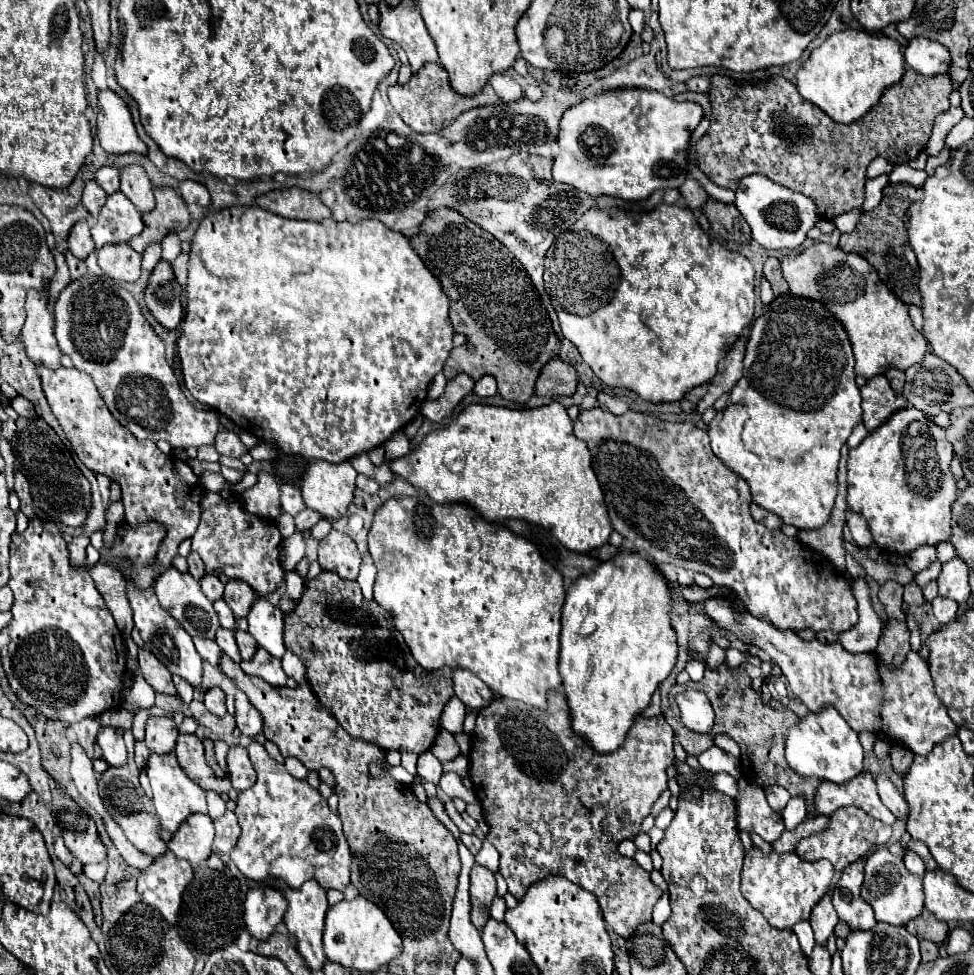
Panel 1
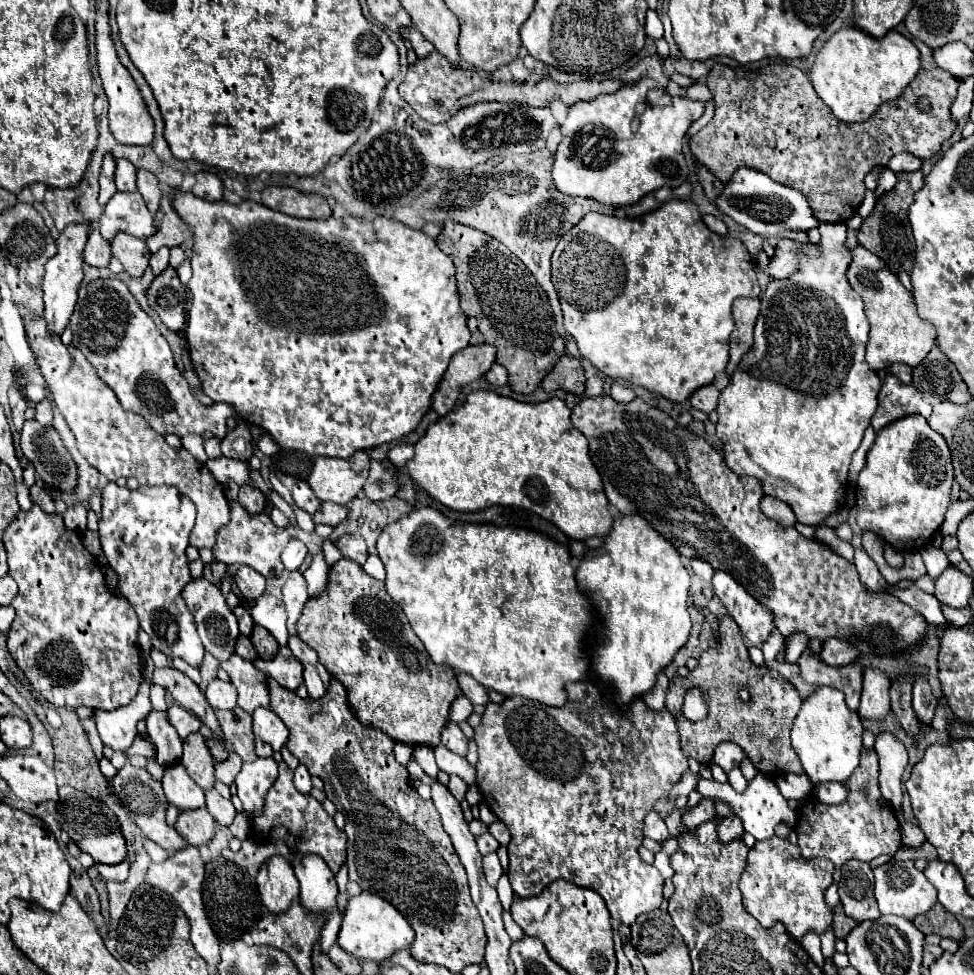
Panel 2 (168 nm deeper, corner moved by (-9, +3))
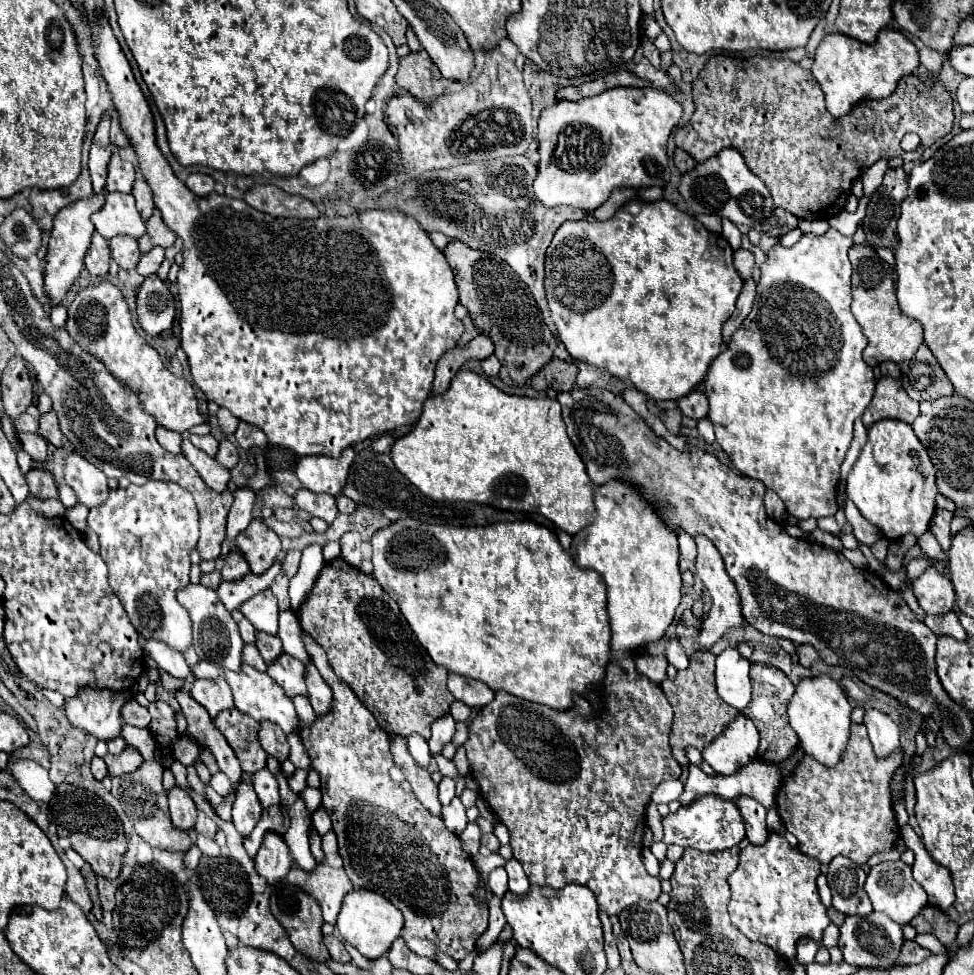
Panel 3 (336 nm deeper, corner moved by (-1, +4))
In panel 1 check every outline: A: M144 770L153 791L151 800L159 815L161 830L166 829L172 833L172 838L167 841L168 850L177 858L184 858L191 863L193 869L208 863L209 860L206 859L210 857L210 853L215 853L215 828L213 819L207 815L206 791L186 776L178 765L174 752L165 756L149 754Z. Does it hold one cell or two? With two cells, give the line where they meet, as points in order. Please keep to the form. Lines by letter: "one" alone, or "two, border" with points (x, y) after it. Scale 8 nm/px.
A: two, border (206, 814), (202, 812), (190, 814), (172, 834)

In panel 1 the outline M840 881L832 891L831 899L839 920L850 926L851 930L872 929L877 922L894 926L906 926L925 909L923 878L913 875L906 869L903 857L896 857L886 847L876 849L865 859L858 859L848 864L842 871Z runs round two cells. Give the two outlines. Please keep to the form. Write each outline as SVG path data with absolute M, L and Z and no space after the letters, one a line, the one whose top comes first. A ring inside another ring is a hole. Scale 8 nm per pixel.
M886 847L876 849L865 859L862 898L874 908L877 922L906 926L925 909L923 878L906 869L903 857L896 857Z
M858 859L853 861L848 864L847 867L841 871L841 873L842 877L840 877L840 881L836 883L834 891L832 891L831 895L832 903L834 904L834 909L836 909L839 920L847 923L851 930L872 929L872 926L877 923L874 908L872 908L872 905L868 904L868 902L862 898L861 894L861 888L865 875L865 860Z

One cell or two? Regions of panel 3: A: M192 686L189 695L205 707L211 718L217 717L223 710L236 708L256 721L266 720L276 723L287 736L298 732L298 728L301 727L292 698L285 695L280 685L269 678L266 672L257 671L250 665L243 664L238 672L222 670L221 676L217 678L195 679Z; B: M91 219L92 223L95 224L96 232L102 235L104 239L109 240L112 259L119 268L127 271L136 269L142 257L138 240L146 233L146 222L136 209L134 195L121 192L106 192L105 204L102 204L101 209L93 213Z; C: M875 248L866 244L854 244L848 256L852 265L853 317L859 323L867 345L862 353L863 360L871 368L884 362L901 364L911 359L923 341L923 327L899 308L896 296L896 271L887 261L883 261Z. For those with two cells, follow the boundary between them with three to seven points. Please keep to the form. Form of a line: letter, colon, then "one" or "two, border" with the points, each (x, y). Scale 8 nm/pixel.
A: two, border (221, 674), (230, 689), (234, 707)
B: two, border (109, 240), (118, 234), (127, 234), (137, 240)
C: one

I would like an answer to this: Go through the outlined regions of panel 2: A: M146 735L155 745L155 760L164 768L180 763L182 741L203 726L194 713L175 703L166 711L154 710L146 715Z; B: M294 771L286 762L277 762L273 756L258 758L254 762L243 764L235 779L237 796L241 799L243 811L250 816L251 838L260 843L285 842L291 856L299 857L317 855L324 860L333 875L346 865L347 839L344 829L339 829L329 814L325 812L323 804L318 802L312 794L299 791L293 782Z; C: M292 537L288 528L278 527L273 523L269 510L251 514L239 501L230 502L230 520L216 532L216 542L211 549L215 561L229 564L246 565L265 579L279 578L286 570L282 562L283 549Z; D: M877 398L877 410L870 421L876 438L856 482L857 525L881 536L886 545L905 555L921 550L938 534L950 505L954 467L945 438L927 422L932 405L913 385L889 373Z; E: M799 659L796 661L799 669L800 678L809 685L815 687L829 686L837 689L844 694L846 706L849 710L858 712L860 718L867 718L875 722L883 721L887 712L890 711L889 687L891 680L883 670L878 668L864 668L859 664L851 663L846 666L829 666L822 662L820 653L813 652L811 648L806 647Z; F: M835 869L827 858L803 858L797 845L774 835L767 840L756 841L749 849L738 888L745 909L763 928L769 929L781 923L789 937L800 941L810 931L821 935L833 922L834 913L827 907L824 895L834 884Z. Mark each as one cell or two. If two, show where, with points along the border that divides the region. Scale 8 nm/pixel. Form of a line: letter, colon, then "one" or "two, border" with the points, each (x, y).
A: two, border (166, 710), (168, 721), (176, 729), (181, 741)
B: two, border (278, 762), (276, 777), (264, 796), (263, 806), (250, 817)
C: one
D: two, border (926, 418), (917, 413), (904, 415), (876, 431)
E: two, border (864, 669), (862, 690), (858, 711)
F: one

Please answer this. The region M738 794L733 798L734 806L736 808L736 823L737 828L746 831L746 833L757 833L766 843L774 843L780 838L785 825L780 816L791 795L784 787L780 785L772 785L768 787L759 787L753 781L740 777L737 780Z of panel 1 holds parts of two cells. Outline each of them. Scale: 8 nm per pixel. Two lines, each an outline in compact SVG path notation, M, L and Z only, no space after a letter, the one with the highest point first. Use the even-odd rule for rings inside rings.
M740 777L737 786L738 794L733 798L737 828L748 834L757 833L766 843L774 843L785 831L785 825L780 814L769 808L765 788L746 777Z
M772 785L765 787L765 796L769 808L781 814L791 795L784 787L780 785Z

